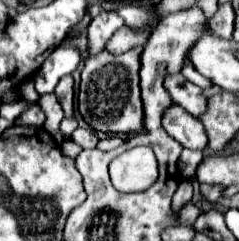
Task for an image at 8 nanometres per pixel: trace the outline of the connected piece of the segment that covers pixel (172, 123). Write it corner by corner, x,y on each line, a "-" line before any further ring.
174,105
164,113
162,119
164,129
186,149
192,151
204,151
208,147
208,139
206,139
206,129
202,127
202,123
192,117
190,113
186,113
182,107

